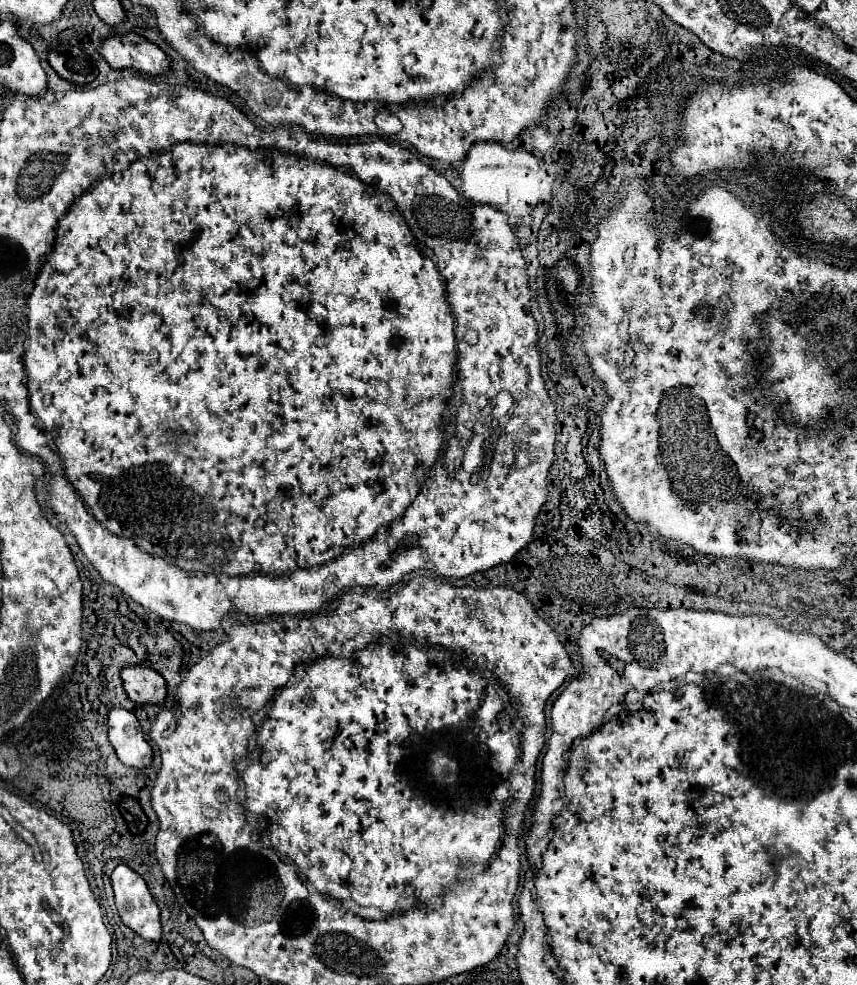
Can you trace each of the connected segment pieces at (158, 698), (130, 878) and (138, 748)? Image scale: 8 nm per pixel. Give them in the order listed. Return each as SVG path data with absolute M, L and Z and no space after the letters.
M135 665L135 667L123 669L121 677L123 677L123 687L133 703L161 705L165 701L167 683L157 671Z
M117 865L111 873L115 905L121 921L147 941L161 941L159 907L155 905L147 883L127 865Z
M111 709L107 725L109 725L109 741L113 743L121 763L135 769L145 769L153 763L153 749L143 739L141 725L131 711Z

